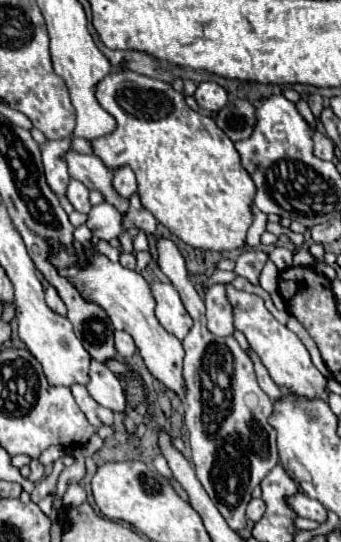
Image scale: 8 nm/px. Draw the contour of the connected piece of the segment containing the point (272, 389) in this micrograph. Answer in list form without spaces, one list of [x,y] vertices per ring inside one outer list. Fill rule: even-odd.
[[[250,351],[250,359],[254,361],[254,369],[256,369],[256,377],[258,377],[258,385],[260,385],[260,389],[262,389],[272,401],[280,401],[280,399],[284,397],[284,393],[282,393],[280,387],[270,379],[266,367],[262,365],[262,361],[256,357],[254,351]]]

